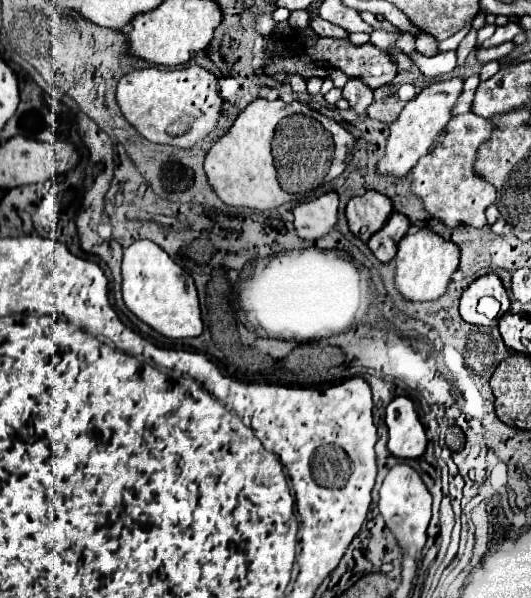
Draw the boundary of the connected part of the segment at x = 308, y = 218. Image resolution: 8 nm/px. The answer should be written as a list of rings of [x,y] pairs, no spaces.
[[[327,192],[311,202],[301,202],[293,210],[293,224],[301,238],[317,240],[329,234],[337,224],[337,208],[339,196],[337,192]]]

